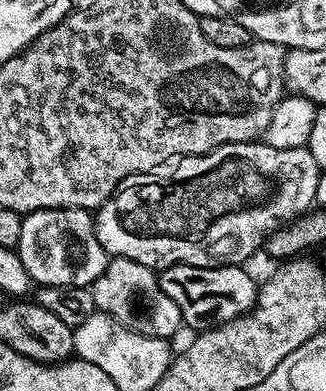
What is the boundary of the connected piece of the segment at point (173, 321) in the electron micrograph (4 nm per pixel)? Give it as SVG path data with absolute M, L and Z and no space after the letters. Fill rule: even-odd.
M111 257L105 271L89 288L98 312L107 313L114 321L137 335L171 339L183 325L183 316L177 303L173 303L173 299L161 291L156 270L141 263L133 263L133 259Z

